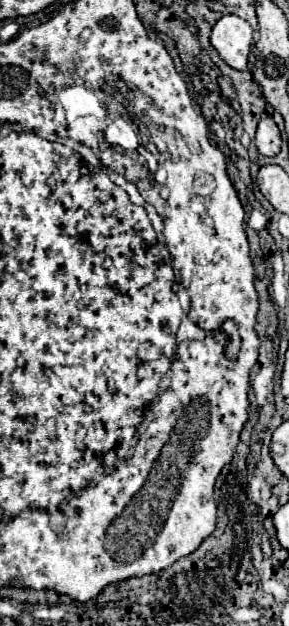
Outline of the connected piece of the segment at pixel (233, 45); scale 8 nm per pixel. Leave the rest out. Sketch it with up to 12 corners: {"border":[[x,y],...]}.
{"border":[[223,16],[211,44],[235,70],[247,70],[253,30],[243,18]]}

